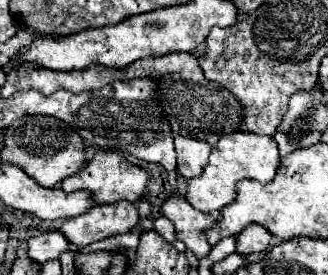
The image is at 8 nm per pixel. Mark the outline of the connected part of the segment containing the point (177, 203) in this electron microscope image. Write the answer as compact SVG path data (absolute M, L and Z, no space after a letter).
M170 195L164 203L162 203L162 215L166 219L170 219L174 223L174 231L176 231L176 239L184 241L188 249L194 251L194 255L198 259L206 257L210 253L210 243L206 241L204 229L212 227L216 223L216 219L208 213L196 211L184 195Z

